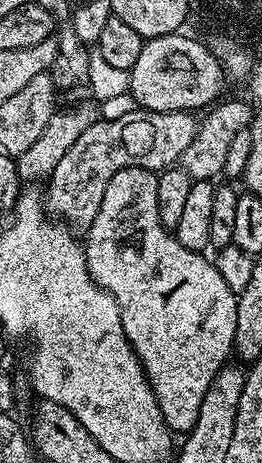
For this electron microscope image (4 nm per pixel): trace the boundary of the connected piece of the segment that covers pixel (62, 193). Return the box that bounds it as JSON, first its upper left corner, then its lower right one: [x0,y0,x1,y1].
[44,109,199,233]

